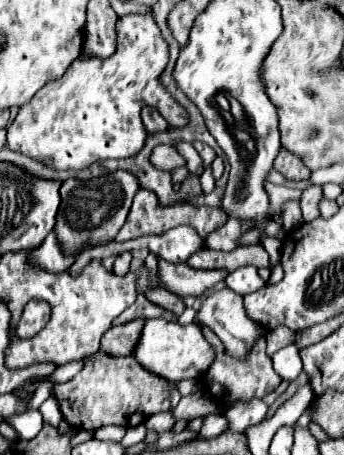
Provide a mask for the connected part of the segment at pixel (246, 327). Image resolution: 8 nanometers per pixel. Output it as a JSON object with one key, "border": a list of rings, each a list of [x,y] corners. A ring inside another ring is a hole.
{"border":[[[229,288],[213,292],[201,302],[195,324],[211,328],[223,340],[231,356],[243,356],[251,340],[265,336],[265,330],[259,324],[247,320],[247,314],[243,312],[243,298],[235,296]]]}

